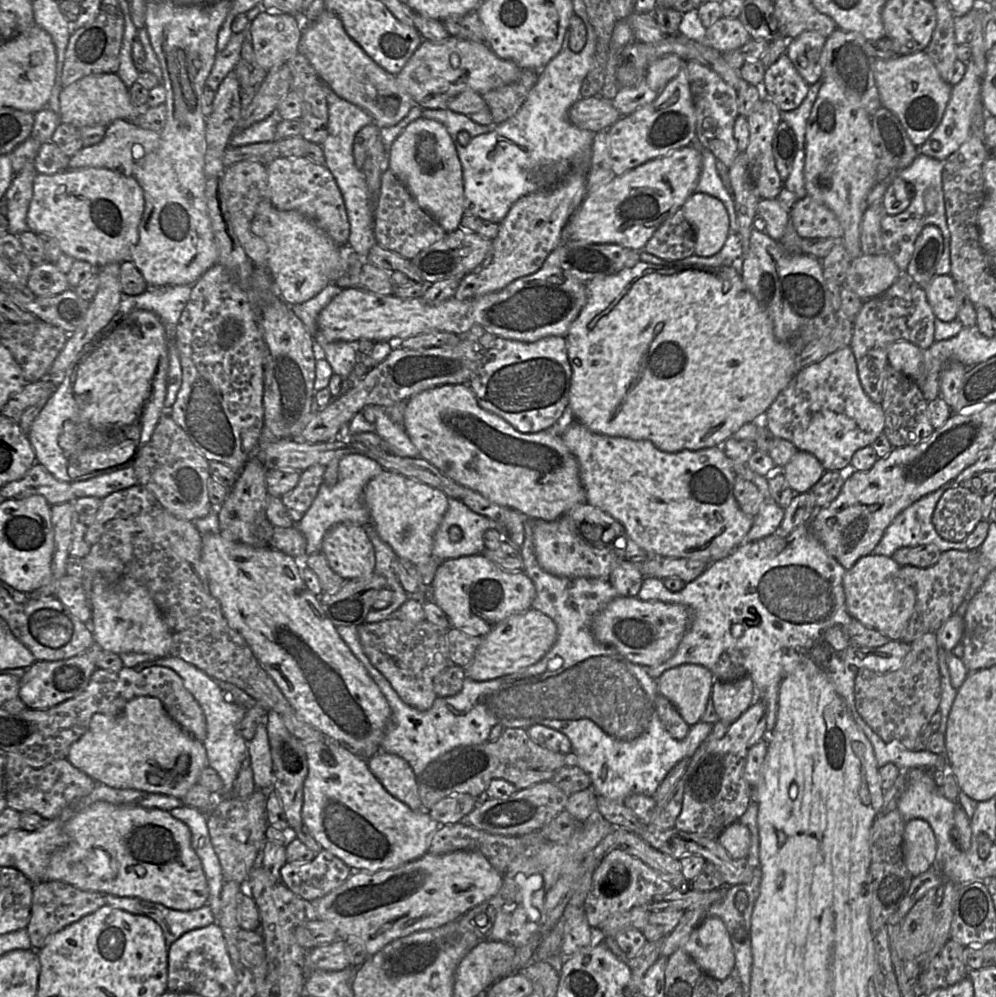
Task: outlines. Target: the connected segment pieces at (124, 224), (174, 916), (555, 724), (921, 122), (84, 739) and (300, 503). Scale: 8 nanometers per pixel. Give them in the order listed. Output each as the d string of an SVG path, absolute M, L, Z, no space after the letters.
M87 167L74 170L67 169L51 175L37 174L34 179L33 196L27 213L27 225L28 229L36 234L48 233L53 236L57 240L63 254L71 256L75 260L87 261L92 264L95 269L98 269L110 263L122 263L130 258L131 250L138 239L138 228L144 208L144 192L134 175L125 176L118 171L107 168Z
M110 894L105 895L105 901L110 907L135 915L147 916L154 920L162 928L168 947L183 934L204 928L216 921L207 905L196 910L178 911L139 898L116 897Z
M528 521L524 522L524 541L520 553L523 558L523 573L533 582L536 590L531 607L555 622L558 632L555 644L540 661L519 672L486 681L475 681L466 676L463 687L457 694L449 697L437 696L428 710L418 710L400 698L390 682L371 664L364 653L356 627L336 627L341 639L365 667L391 707L392 714L381 742L381 751L404 758L418 777L430 762L444 753L459 746L488 741L490 731L496 724L502 725L505 729L528 729L533 725L543 725L568 737L577 756L577 766L589 775L591 788L597 796L621 803L634 793L653 796L674 766L681 760L692 757L711 733L713 724L700 721L689 727L684 739L674 739L658 717L657 680L649 676L646 670L648 667L630 662L614 648L603 645L594 638L591 629L594 617L611 600L619 596L609 580L583 577L570 579L544 571L536 558L531 523Z
M924 50L890 59L877 58L875 82L882 106L899 119L911 142L920 147L939 125L952 86L941 78L936 65Z
M151 696L130 700L117 715L96 713L87 731L69 748L66 759L96 783L116 789L160 793L181 799L209 766L203 742L193 737Z
M316 464L301 471L298 484L281 500L294 524L297 524L316 498L323 483L325 466Z

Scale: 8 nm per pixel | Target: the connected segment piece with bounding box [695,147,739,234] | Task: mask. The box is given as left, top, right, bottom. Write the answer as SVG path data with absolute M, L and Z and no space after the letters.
M699 147L699 151L702 157L702 169L695 192L709 194L719 199L728 212L729 234L738 233L739 224L736 218L734 202L729 190L718 174L716 168L717 159L708 149Z

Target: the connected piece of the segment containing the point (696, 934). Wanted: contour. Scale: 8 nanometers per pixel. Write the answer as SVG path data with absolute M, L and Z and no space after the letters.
M705 916L682 948L709 976L723 980L734 969L735 957L724 922Z

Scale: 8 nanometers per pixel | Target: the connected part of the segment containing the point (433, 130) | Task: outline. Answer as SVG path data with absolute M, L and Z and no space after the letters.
M423 117L410 123L392 144L389 168L418 205L447 233L460 228L464 216L462 166L453 140L442 123Z

